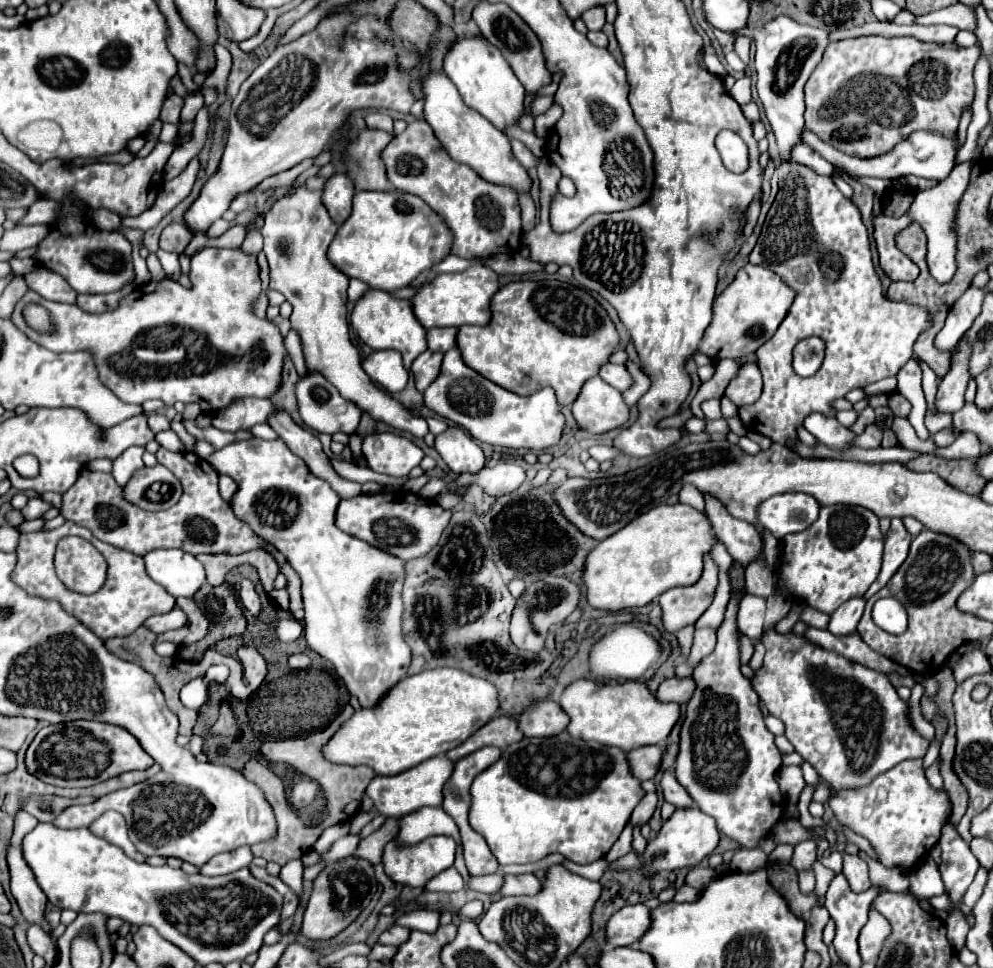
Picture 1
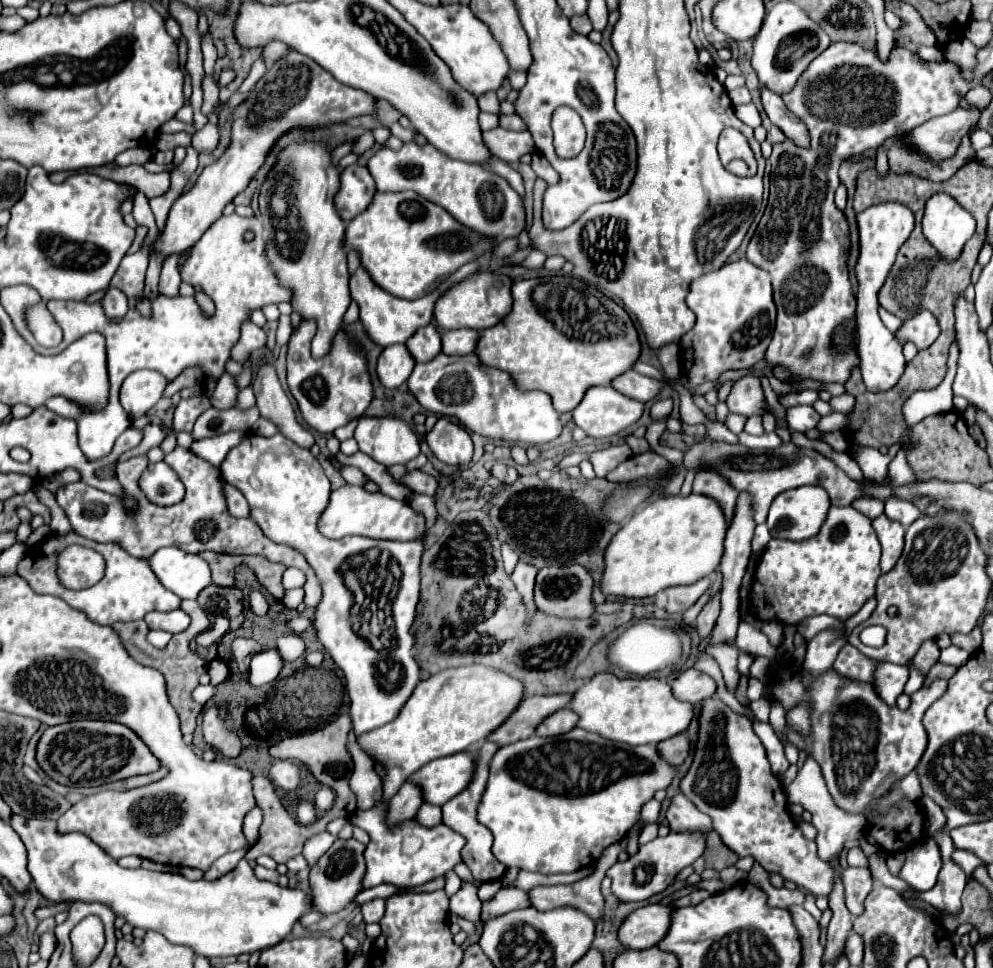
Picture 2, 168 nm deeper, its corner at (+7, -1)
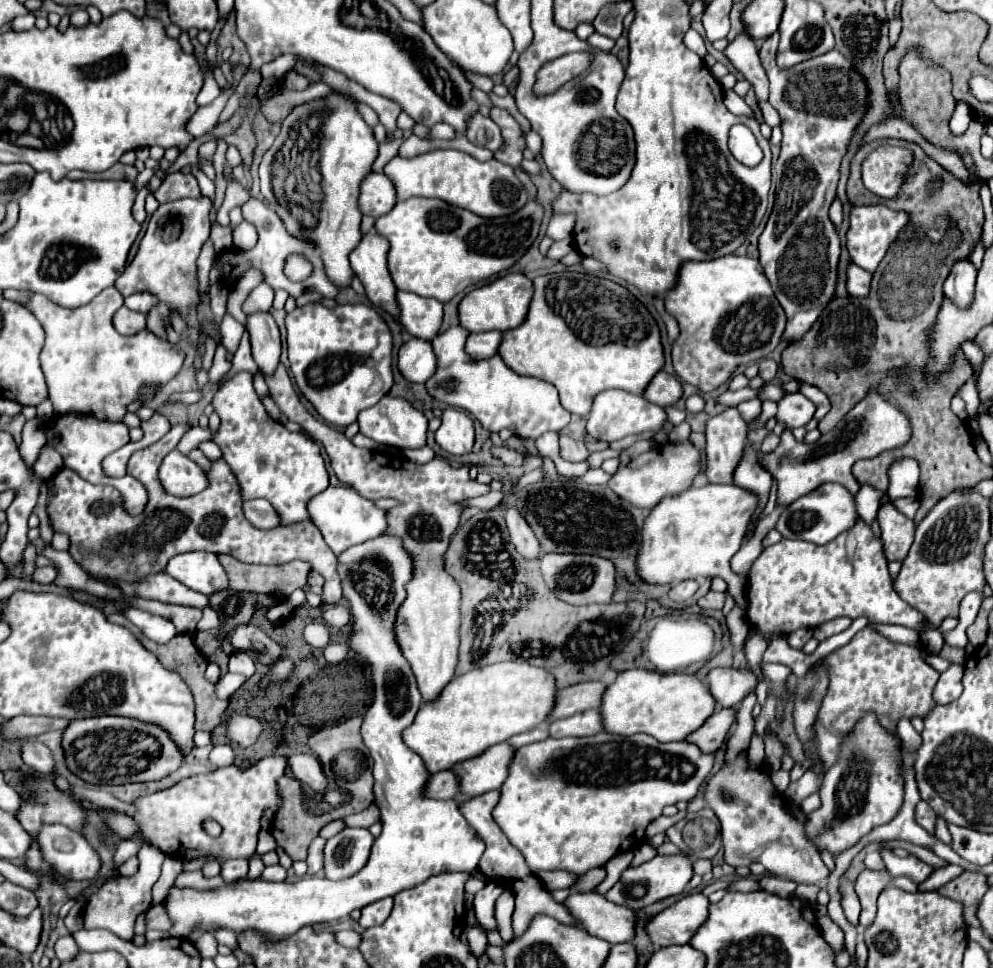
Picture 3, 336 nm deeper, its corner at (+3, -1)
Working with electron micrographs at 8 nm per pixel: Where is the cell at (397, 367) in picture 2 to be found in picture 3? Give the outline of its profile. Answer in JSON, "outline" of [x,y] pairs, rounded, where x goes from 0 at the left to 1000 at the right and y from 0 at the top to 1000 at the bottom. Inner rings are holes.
{"outline":[[[415,349],[401,362],[401,382],[411,395],[429,395],[439,382],[439,368],[433,353]]]}

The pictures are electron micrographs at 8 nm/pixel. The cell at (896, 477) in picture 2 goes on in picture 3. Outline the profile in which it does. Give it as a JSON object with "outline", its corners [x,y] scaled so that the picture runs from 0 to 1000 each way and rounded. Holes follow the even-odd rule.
{"outline":[[[904,514],[904,517],[900,517],[900,523],[902,523],[902,527],[906,527],[912,535],[920,537],[920,533],[922,533],[922,529],[924,529],[924,525],[926,525],[926,517],[924,517],[924,514]]]}

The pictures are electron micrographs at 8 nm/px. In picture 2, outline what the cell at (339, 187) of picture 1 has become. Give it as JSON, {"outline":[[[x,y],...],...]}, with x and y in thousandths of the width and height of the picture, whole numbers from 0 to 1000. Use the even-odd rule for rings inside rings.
{"outline":[[[356,169],[344,176],[342,182],[342,196],[338,200],[338,217],[346,225],[346,229],[352,229],[363,219],[375,211],[375,205],[379,200],[379,190],[375,188],[375,180],[369,171]]]}

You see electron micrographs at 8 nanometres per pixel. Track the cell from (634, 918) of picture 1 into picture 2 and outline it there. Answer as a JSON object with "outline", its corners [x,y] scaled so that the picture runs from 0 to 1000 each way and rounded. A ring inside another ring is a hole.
{"outline":[[[653,934],[634,944],[622,961],[622,969],[630,979],[647,981],[665,975],[673,963],[673,952],[679,944],[677,934]]]}

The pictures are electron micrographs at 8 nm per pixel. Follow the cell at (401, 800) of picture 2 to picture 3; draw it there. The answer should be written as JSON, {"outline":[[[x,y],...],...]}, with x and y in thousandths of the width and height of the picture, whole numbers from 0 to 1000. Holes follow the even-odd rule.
{"outline":[[[447,795],[431,804],[427,812],[427,824],[435,826],[455,826],[461,822],[461,806],[455,798]]]}

